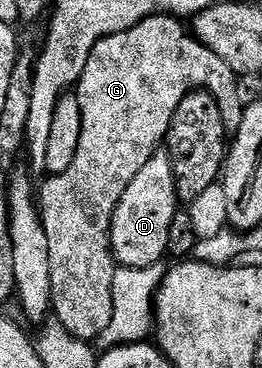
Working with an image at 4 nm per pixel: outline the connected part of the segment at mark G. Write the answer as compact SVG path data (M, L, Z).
M150 16L142 20L137 26L133 26L121 34L113 34L109 38L97 42L97 46L93 46L93 54L89 54L89 62L85 62L85 70L81 74L77 85L77 95L81 106L81 138L78 143L77 154L74 155L73 162L70 163L67 170L63 173L48 175L42 181L42 183L44 182L43 188L41 184L41 189L37 196L43 217L43 225L45 226L45 234L49 238L49 271L51 277L53 277L53 286L51 287L53 316L59 326L67 330L69 334L76 336L79 340L98 341L101 330L105 330L105 326L109 326L109 318L113 318L113 276L117 267L115 255L111 249L113 210L117 210L117 202L121 202L121 194L125 194L125 186L129 186L129 182L133 182L133 178L137 178L138 172L145 167L145 162L149 162L149 158L153 158L153 154L160 151L161 145L166 141L169 126L173 122L173 114L177 110L177 106L181 106L181 98L185 98L190 92L200 90L209 92L221 110L221 118L224 126L227 127L228 133L234 134L237 128L241 126L245 99L243 100L242 94L239 93L240 77L235 75L232 68L225 66L225 62L221 62L221 58L217 58L217 54L213 54L213 50L209 50L209 46L202 44L189 31L188 25L186 28L183 24L186 23L174 16Z

